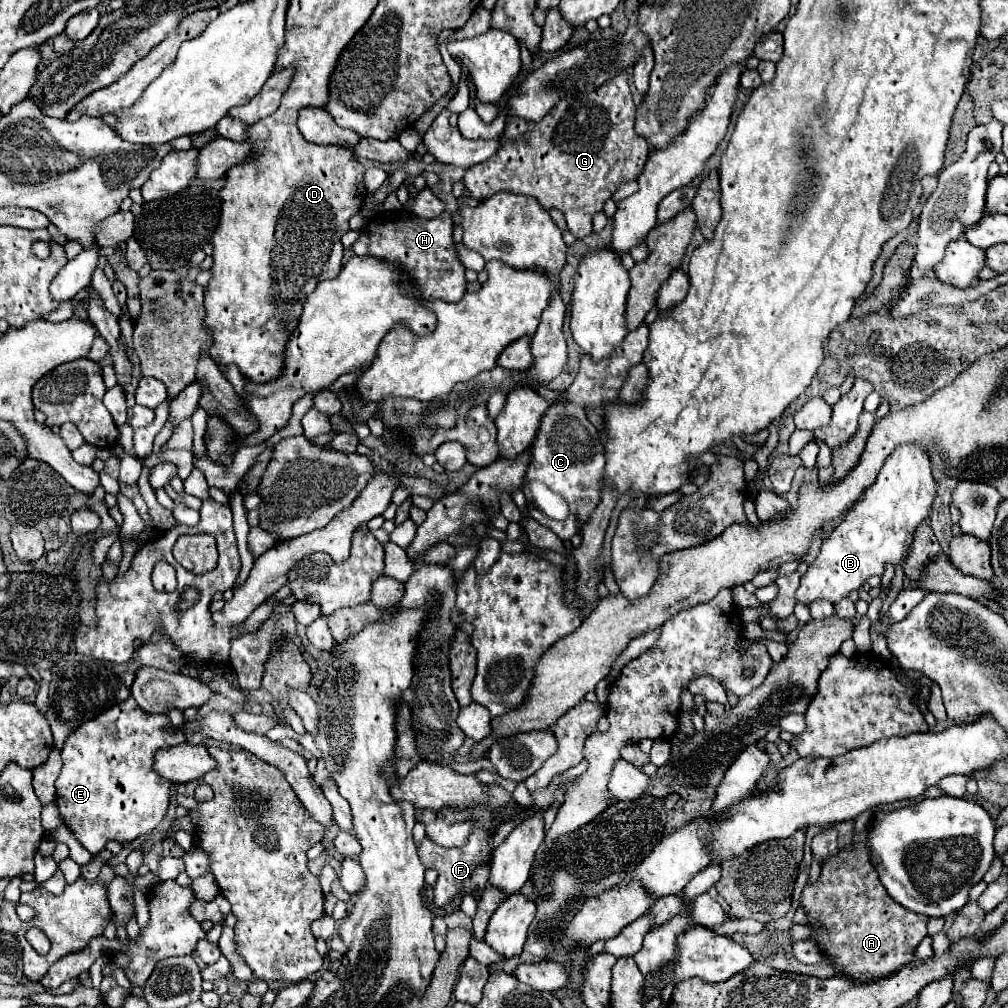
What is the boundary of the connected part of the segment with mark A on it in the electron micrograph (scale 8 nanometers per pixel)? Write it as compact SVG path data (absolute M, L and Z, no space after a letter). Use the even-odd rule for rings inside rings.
M867 843L861 845L849 845L841 849L837 855L829 857L821 865L821 875L815 883L809 883L801 893L801 905L805 907L809 915L809 923L819 925L813 933L813 941L819 943L819 947L827 953L833 967L837 967L839 973L845 973L851 979L857 981L871 981L877 977L887 977L895 971L899 971L903 965L915 961L915 947L927 937L927 917L919 913L905 911L899 903L895 903L885 887L879 881L879 875L875 867L869 863L869 847Z

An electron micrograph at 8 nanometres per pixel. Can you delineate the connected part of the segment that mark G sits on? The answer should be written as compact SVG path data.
M619 73L617 79L611 79L591 95L563 99L537 123L525 123L523 119L507 119L507 127L501 135L501 147L490 159L477 163L467 169L463 181L471 197L475 199L489 199L497 191L509 191L519 195L531 195L537 203L549 211L559 209L563 211L569 231L583 239L591 229L591 219L595 213L603 211L607 199L611 199L617 183L625 179L635 179L645 165L649 155L649 143L635 133L635 103L631 99L627 75Z

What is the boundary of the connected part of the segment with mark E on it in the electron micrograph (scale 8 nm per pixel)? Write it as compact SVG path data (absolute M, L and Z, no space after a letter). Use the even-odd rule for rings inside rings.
M129 697L127 701L121 701L107 709L105 713L97 715L89 723L83 723L65 741L61 749L63 769L59 779L55 781L57 789L55 803L59 807L63 823L73 831L77 841L91 855L101 853L109 839L117 843L127 843L137 839L139 835L151 833L165 817L169 805L169 791L173 783L169 779L161 779L161 775L153 769L155 753L163 747L173 747L185 741L185 733L165 731L167 725L169 725L167 715L149 715L147 711L141 711L141 707L137 707L133 697Z

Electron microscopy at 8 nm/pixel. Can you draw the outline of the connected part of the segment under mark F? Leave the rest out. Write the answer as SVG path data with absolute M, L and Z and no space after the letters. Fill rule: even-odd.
M473 831L473 835L469 835L467 843L459 849L445 849L445 847L435 845L427 837L423 839L423 843L419 847L419 859L425 867L435 869L439 873L439 879L433 887L437 907L443 907L455 895L469 893L477 887L487 887L489 867L491 867L491 837L493 835L489 835L489 831Z

